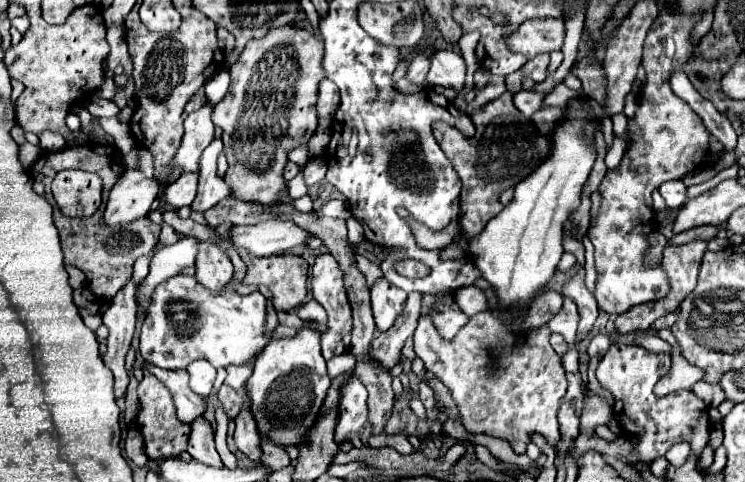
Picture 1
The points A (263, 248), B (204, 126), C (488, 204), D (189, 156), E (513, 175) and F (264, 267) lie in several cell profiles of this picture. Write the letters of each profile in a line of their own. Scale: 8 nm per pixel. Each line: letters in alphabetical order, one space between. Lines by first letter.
A
B D
C E
F

